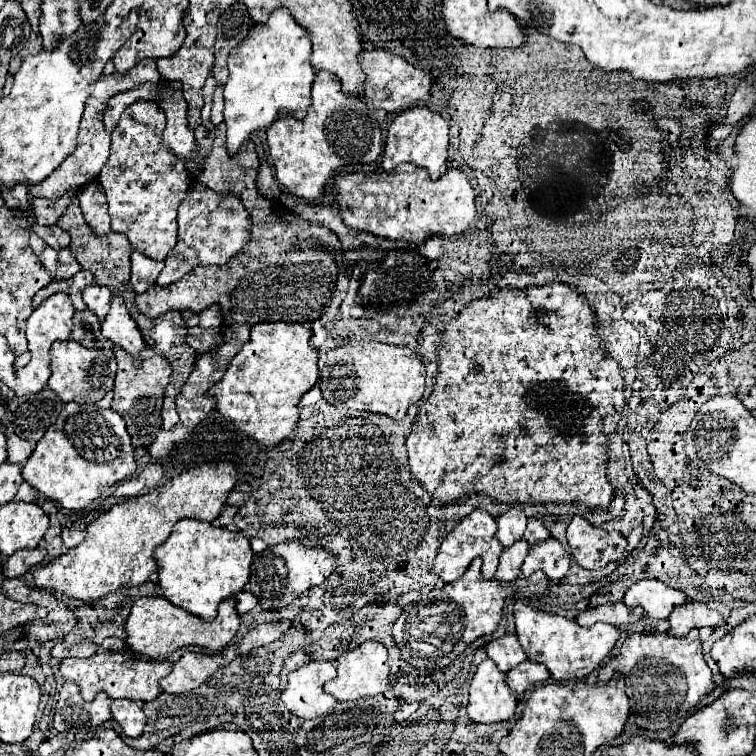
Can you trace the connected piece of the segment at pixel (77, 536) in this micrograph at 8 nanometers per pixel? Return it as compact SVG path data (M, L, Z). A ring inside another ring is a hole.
M64 529L60 537L62 537L64 545L66 545L68 549L72 549L72 547L76 547L76 545L80 545L80 543L84 541L84 531L76 531L76 529Z

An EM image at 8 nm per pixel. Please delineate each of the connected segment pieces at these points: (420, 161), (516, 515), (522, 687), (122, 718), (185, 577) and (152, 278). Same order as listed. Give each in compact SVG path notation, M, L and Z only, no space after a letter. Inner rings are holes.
M410 107L402 111L388 127L381 166L386 173L394 173L394 169L400 163L414 163L418 167L428 169L432 179L438 179L448 169L446 149L448 149L448 123L428 107Z
M512 507L510 511L502 513L502 515L496 519L496 523L498 523L498 533L496 533L496 537L500 539L500 543L502 543L504 547L510 547L512 543L516 543L518 539L524 537L524 529L526 529L528 519L526 519L526 515L522 513L520 507Z
M526 659L522 665L518 665L514 671L510 671L506 675L508 687L514 695L522 697L526 691L530 691L532 687L544 683L550 677L548 669L542 663L534 663L530 659Z
M114 699L110 707L112 707L114 719L120 723L122 731L128 737L140 737L144 733L146 715L144 715L144 711L140 709L140 705L136 701L130 701L130 699Z
M196 519L178 521L172 527L170 537L154 551L154 559L160 567L158 585L162 587L164 597L172 605L204 621L212 621L216 617L216 607L222 599L244 589L250 577L252 557L254 553L248 537Z
M140 251L132 253L132 285L136 293L144 293L148 287L156 283L156 277L160 275L164 267L164 261L154 261L146 257Z

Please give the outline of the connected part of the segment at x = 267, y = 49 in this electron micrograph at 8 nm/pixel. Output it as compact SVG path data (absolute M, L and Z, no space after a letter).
M276 9L266 25L250 27L248 35L230 51L230 77L224 85L224 123L228 127L226 147L230 155L238 153L242 141L248 141L254 131L272 125L282 111L294 119L306 115L314 81L310 53L312 43L308 33L286 13L286 9Z

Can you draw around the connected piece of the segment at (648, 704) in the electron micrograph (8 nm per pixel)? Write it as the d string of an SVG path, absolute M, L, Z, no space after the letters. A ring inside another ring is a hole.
M692 629L682 639L668 633L628 635L620 649L618 667L626 667L626 695L630 697L630 711L634 719L634 723L630 723L630 727L624 731L626 737L642 735L648 739L666 741L690 715L694 715L706 695L710 695L714 689L710 667L702 657L698 629Z

